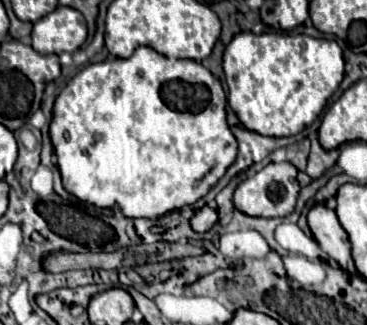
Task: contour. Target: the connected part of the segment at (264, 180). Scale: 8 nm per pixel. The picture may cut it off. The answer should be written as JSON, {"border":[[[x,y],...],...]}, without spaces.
{"border":[[[289,162],[281,164],[267,164],[261,172],[255,176],[243,180],[233,194],[233,204],[239,212],[247,216],[263,216],[263,218],[283,218],[289,216],[295,210],[295,202],[299,196],[299,184],[297,184],[297,168]]]}

